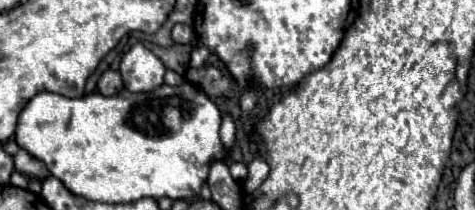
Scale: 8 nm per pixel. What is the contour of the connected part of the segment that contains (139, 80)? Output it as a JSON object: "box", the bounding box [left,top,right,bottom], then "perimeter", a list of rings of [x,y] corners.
{"box":[119,44,165,92],"perimeter":[[[135,44],[123,56],[119,72],[129,92],[153,92],[155,88],[163,86],[165,66],[143,44]]]}

